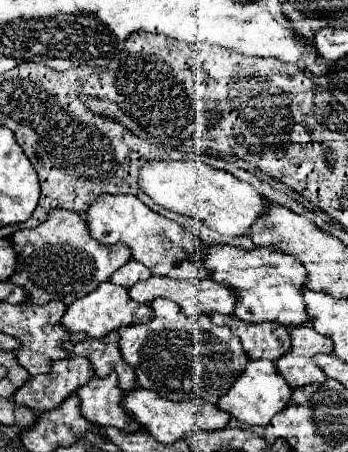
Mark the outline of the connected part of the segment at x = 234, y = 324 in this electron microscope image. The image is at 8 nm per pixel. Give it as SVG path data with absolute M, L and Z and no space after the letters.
M214 313L210 319L214 325L228 325L230 331L240 337L240 343L250 359L274 361L290 351L290 335L288 329L282 329L282 325L270 325L270 321L250 325L246 321L238 321L238 317L226 317L220 313Z

